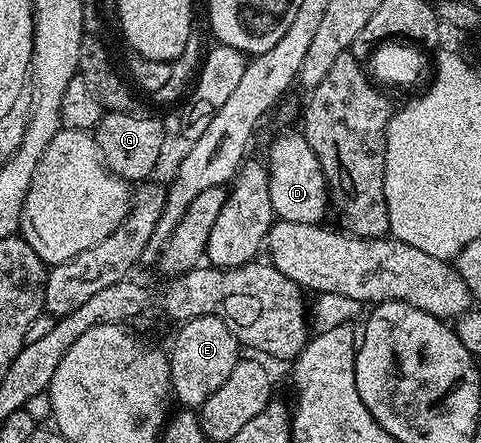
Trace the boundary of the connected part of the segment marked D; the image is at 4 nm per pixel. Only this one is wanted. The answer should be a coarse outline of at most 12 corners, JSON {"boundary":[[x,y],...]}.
{"boundary":[[301,130],[270,143],[272,209],[321,224],[331,206],[320,161]]}

